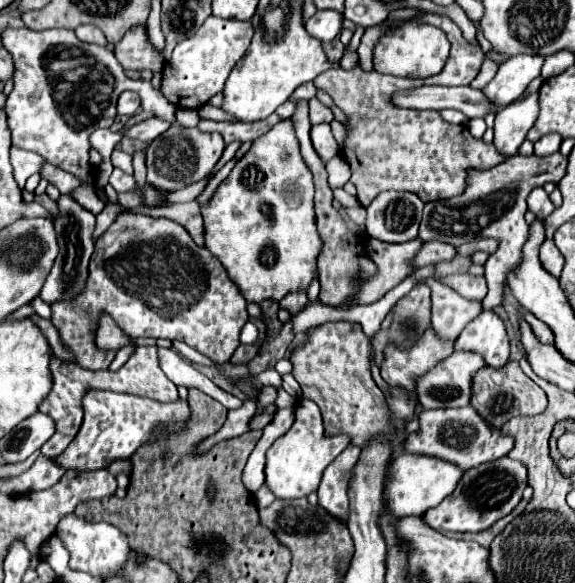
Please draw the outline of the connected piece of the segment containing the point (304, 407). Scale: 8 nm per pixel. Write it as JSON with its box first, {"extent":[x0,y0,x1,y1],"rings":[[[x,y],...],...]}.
{"extent":[265,400,349,500],"rings":[[[299,400],[295,408],[295,422],[293,426],[273,442],[273,446],[267,450],[267,464],[265,464],[265,476],[267,486],[277,498],[291,500],[291,498],[303,498],[317,490],[323,470],[349,446],[349,436],[325,436],[321,412],[313,400]]]}

